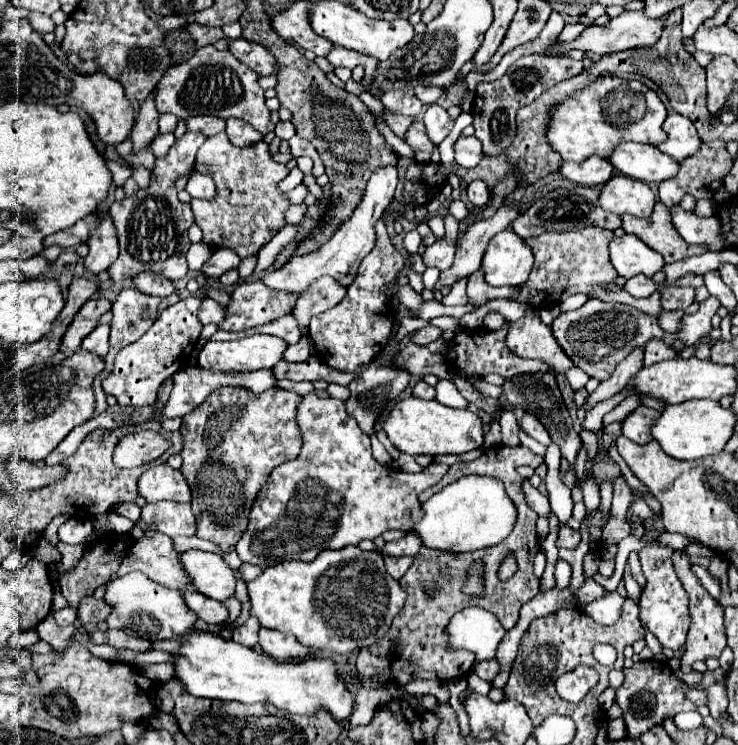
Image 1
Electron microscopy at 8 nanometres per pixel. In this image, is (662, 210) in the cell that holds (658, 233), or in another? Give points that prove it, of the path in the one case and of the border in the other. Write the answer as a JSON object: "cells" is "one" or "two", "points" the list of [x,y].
{"cells":"one","points":[[659,222]]}

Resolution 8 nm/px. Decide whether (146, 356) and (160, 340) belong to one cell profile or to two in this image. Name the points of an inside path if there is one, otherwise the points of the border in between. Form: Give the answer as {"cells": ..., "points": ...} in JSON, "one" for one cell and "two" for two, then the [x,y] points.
{"cells":"one","points":[[148,345]]}

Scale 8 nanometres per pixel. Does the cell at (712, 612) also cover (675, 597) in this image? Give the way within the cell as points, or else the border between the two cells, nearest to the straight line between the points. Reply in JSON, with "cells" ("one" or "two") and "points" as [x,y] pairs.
{"cells":"two","points":[[675,551],[673,554],[675,570],[689,599],[689,631],[684,649],[681,651]]}

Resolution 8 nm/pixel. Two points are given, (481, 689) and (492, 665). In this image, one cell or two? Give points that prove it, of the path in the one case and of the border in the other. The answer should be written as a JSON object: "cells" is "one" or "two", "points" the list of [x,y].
{"cells":"two","points":[[474,672],[476,675],[478,675],[478,677],[480,677],[480,679],[485,679],[486,681],[491,682]]}

